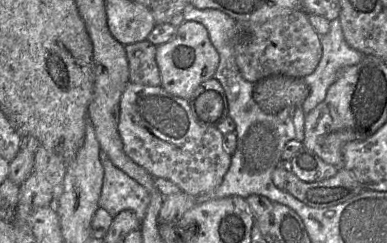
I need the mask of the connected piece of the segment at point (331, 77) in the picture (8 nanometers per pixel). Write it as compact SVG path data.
M338 18L330 21L329 32L321 36L321 46L322 57L318 66L313 73L303 78L310 88L307 99L300 106L306 115L325 99L340 71L358 64L365 56L346 42Z

